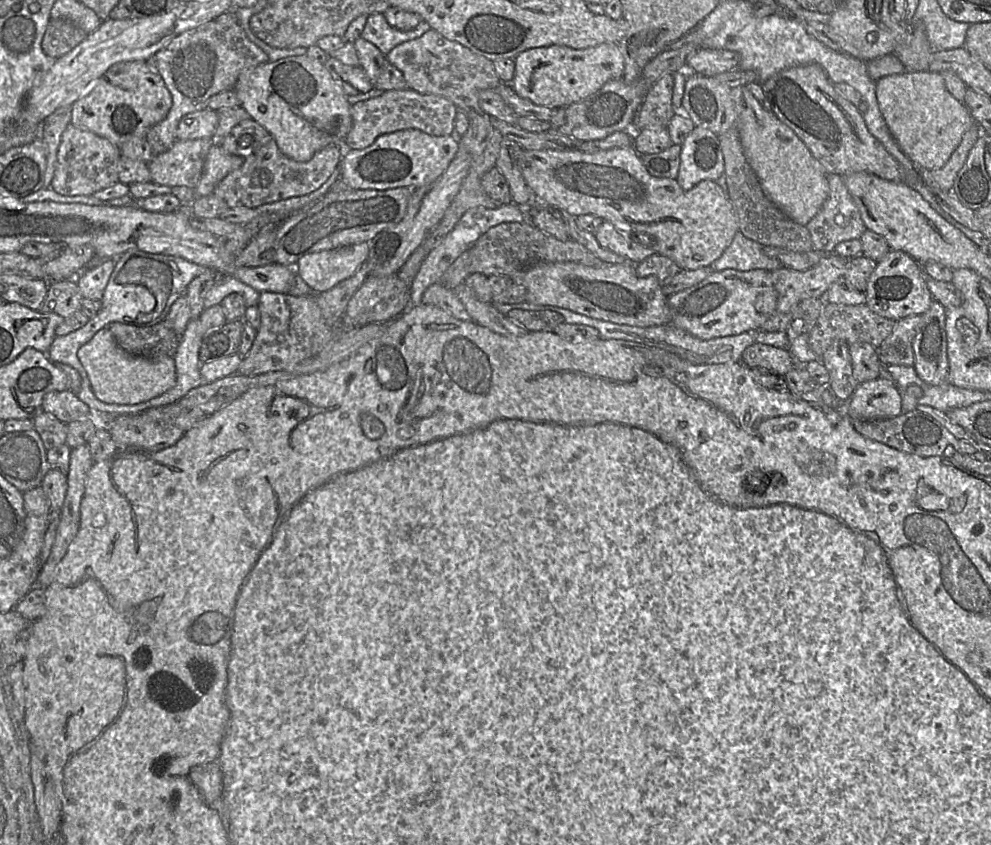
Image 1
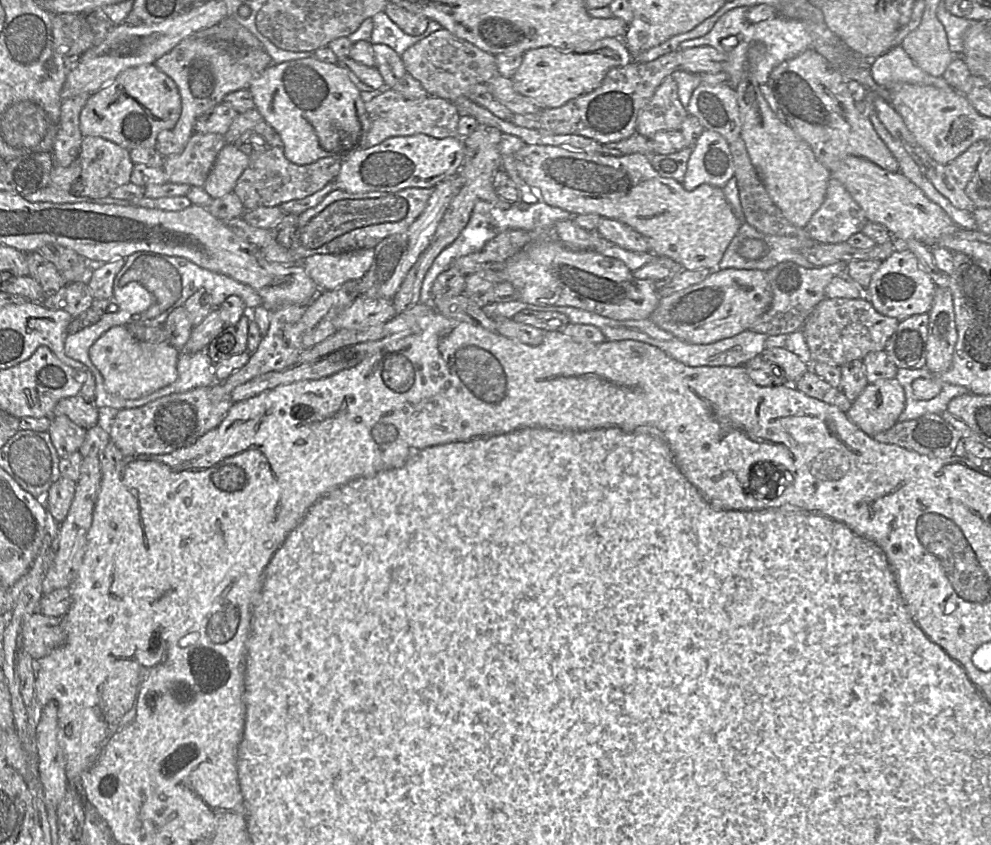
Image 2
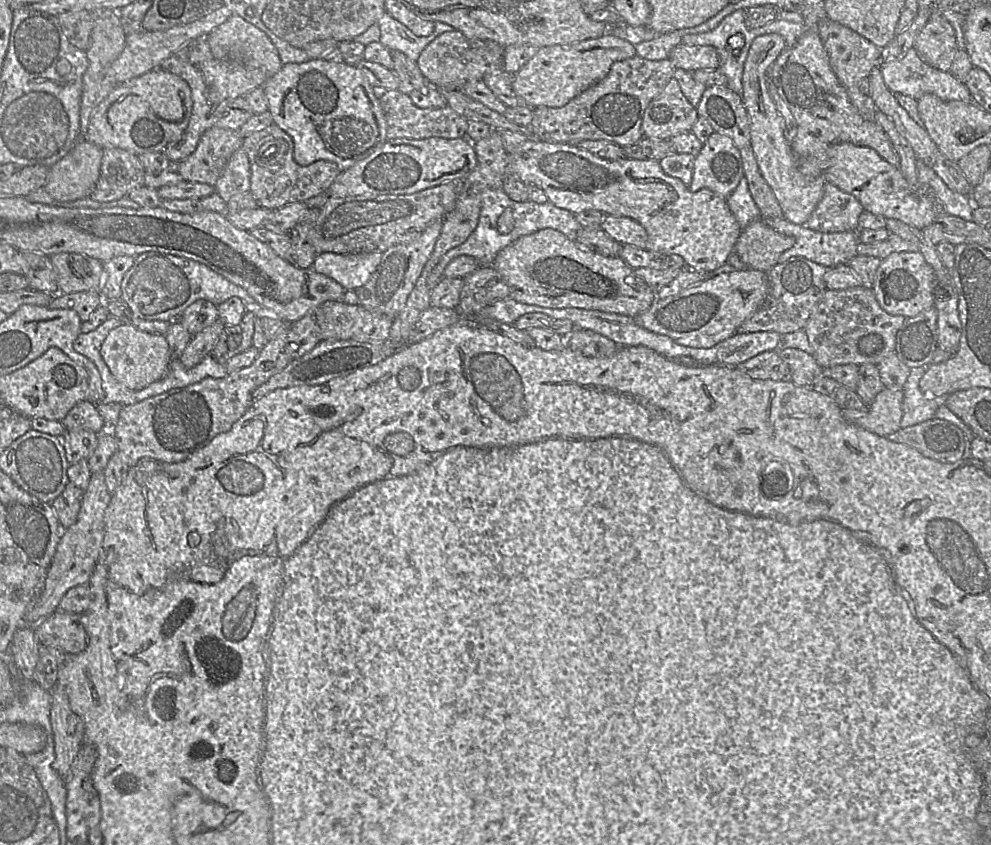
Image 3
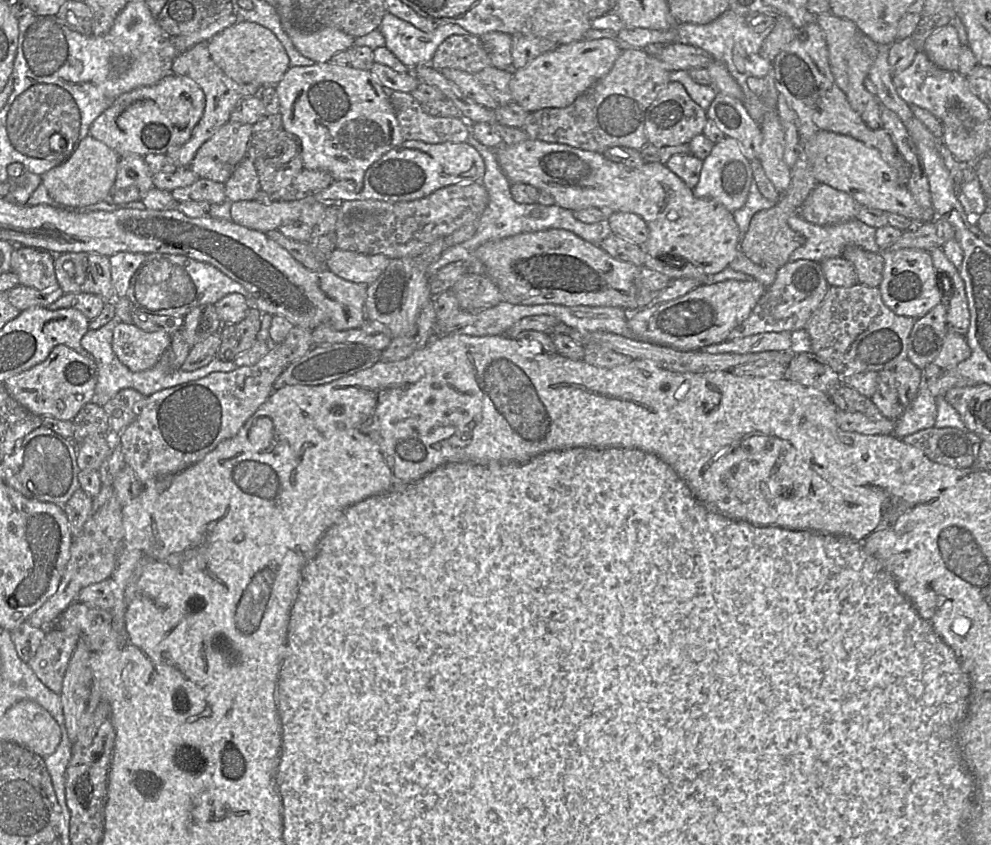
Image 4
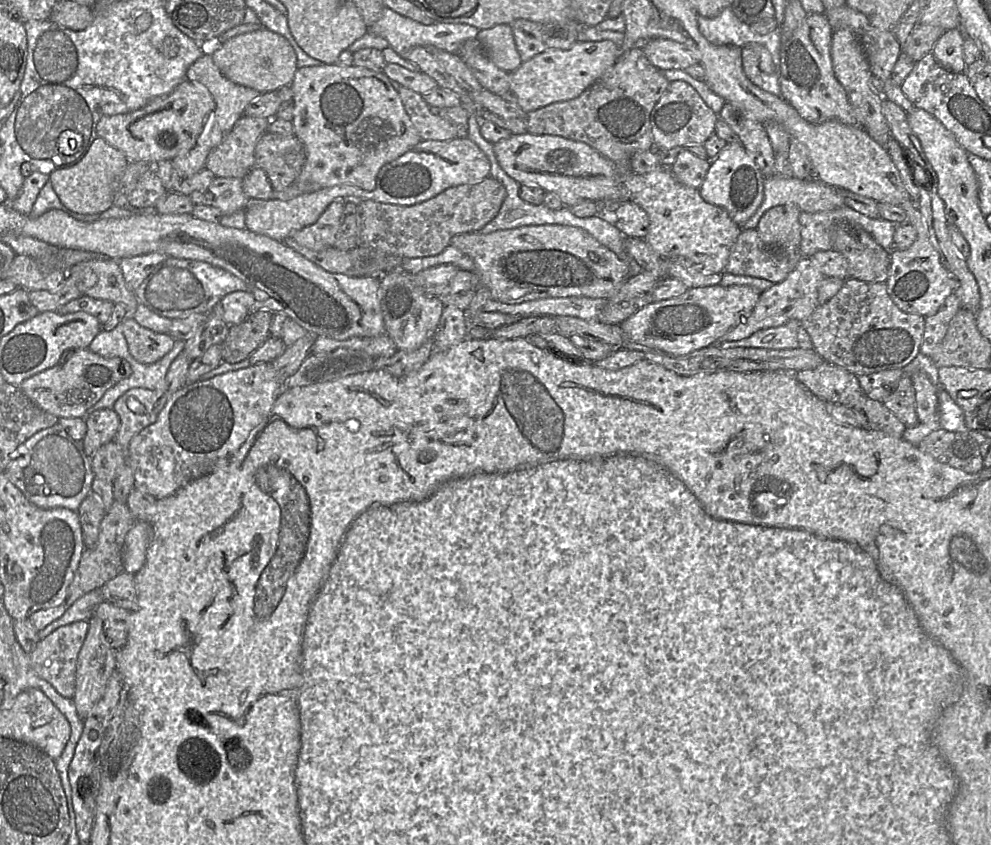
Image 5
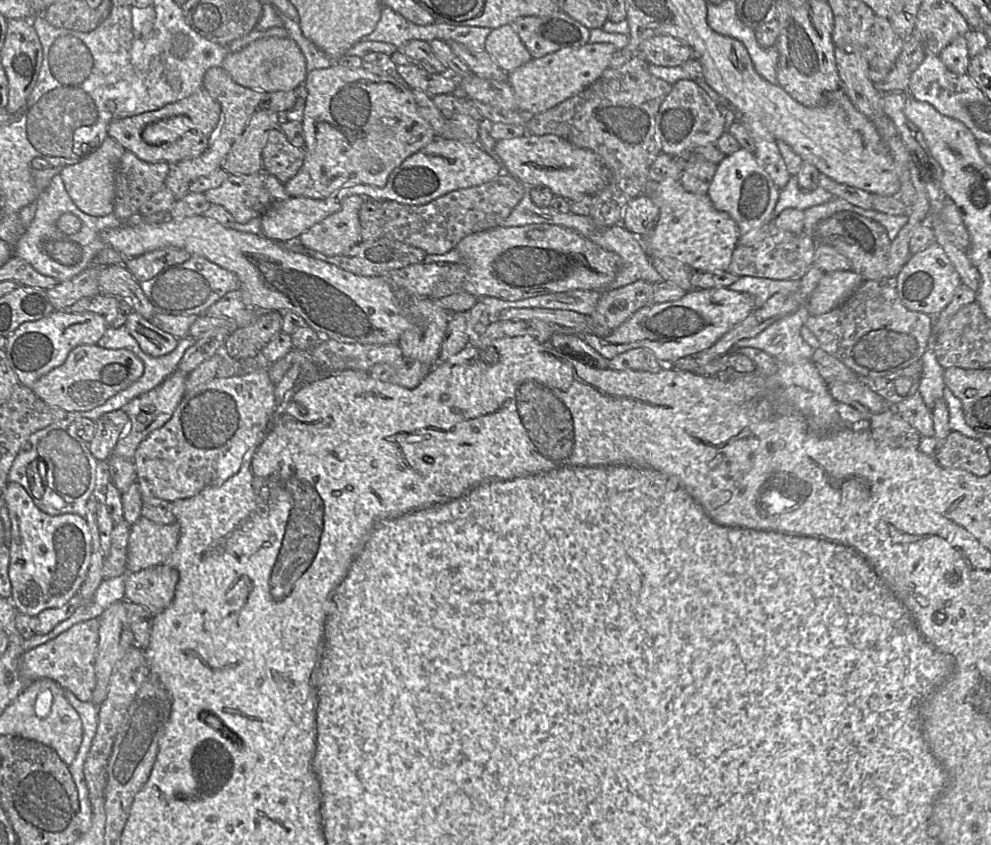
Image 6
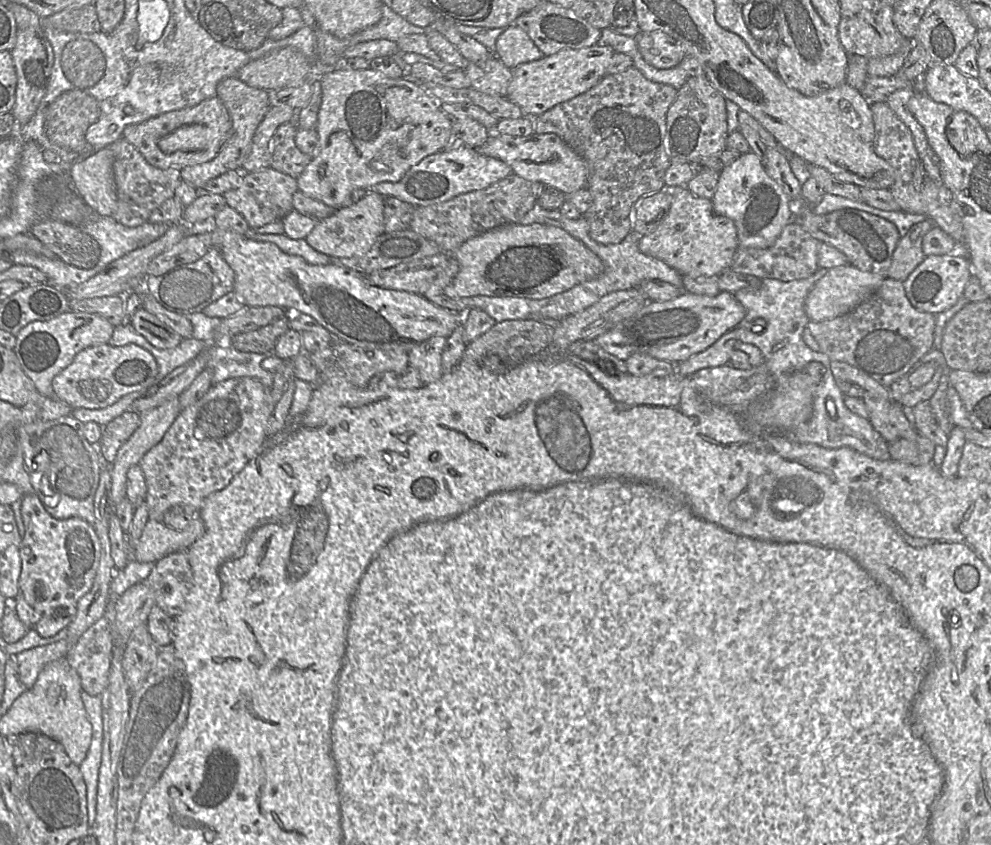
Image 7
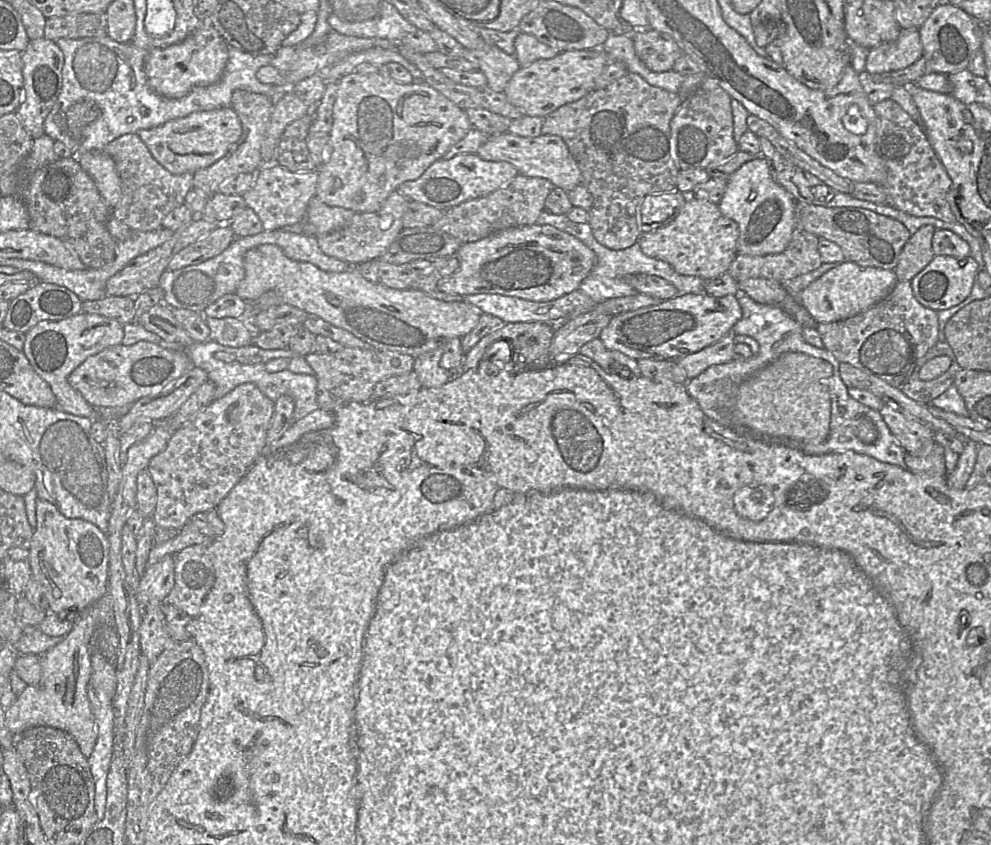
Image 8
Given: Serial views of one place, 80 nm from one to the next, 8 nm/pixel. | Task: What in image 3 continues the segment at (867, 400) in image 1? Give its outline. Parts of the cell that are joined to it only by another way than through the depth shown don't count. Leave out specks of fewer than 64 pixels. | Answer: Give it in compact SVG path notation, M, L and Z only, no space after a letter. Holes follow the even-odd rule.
M886 387L877 394L867 410L843 410L843 416L849 423L887 437L901 428L903 399L903 389Z

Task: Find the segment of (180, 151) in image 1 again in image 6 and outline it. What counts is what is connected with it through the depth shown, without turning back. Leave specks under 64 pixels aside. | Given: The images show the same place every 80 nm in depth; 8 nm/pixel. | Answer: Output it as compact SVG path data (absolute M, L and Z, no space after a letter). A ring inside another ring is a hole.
M258 109L241 136L232 145L221 168L230 175L250 175L263 171L262 151L270 130L279 127L282 114Z

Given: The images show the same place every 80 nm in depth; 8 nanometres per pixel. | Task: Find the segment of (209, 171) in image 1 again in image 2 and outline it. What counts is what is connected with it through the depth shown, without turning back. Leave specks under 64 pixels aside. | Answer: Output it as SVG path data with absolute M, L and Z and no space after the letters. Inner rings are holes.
M232 143L223 146L206 179L203 189L214 199L232 193L249 164L249 158Z

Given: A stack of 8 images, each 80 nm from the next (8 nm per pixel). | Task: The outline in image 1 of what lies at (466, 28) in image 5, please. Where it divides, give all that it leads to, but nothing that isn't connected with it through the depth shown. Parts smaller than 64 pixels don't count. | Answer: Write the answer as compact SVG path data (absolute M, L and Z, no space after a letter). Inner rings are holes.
M372 13L368 15L360 37L374 44L386 55L395 46L416 39L430 29L432 29L430 25L422 20L414 29L402 31L392 27L383 13Z

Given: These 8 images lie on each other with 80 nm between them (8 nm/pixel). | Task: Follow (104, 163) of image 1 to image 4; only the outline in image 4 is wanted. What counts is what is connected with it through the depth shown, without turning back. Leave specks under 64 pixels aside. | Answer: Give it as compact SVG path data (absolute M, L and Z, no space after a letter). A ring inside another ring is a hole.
M120 154L115 182L103 201L110 204L141 201L154 188L152 177L143 157Z

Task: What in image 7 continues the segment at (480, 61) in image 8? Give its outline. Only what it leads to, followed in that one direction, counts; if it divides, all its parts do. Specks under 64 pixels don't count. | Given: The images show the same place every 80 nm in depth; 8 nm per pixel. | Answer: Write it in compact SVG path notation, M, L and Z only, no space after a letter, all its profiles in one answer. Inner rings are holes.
M493 53L482 65L467 61L465 73L470 80L470 87L489 95L506 97L512 69Z

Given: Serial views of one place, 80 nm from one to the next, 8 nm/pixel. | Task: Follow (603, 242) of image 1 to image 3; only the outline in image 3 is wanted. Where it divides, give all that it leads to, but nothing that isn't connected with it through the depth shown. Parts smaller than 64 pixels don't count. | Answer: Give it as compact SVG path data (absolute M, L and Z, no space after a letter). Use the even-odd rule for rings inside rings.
M605 215L599 227L621 245L646 248L648 235L645 228L629 217Z

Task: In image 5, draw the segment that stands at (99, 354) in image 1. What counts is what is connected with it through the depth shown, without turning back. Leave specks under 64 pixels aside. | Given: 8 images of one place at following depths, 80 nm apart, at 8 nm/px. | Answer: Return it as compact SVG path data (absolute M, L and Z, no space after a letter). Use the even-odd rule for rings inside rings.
M133 317L122 322L122 330L132 357L141 364L152 364L175 345L169 334L154 332L141 326Z

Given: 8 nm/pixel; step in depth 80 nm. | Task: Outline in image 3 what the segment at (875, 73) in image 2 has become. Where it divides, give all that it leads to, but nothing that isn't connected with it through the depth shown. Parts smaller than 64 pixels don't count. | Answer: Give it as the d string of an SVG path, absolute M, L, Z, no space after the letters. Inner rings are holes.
M911 48L900 59L879 63L883 80L893 94L902 94L918 100L924 94L933 94L944 101L972 103L971 94L964 82L957 80L949 72L943 72L924 63Z

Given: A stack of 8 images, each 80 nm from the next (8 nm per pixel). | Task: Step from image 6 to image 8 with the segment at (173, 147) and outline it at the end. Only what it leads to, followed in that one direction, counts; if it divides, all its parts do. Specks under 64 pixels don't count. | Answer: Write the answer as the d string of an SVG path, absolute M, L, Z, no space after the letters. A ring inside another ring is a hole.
M231 107L193 112L181 118L169 120L159 126L137 132L152 157L174 175L193 174L206 168L238 142L242 125Z

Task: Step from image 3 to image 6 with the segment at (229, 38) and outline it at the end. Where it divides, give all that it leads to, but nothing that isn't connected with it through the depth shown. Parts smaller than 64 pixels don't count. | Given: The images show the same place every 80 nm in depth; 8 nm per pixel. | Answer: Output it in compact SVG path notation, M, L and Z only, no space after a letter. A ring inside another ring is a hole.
M289 36L257 39L241 50L227 54L221 67L236 83L263 92L297 89L303 85L308 73L303 52Z

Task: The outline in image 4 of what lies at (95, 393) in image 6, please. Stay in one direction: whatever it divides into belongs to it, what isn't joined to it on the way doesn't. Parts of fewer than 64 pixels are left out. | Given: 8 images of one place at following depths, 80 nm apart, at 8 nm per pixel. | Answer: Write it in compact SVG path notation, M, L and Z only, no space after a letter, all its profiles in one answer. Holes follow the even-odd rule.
M63 345L56 346L43 362L32 368L12 376L3 382L9 395L32 413L47 418L72 421L81 408L90 403L95 394L98 382L97 365L71 348Z

